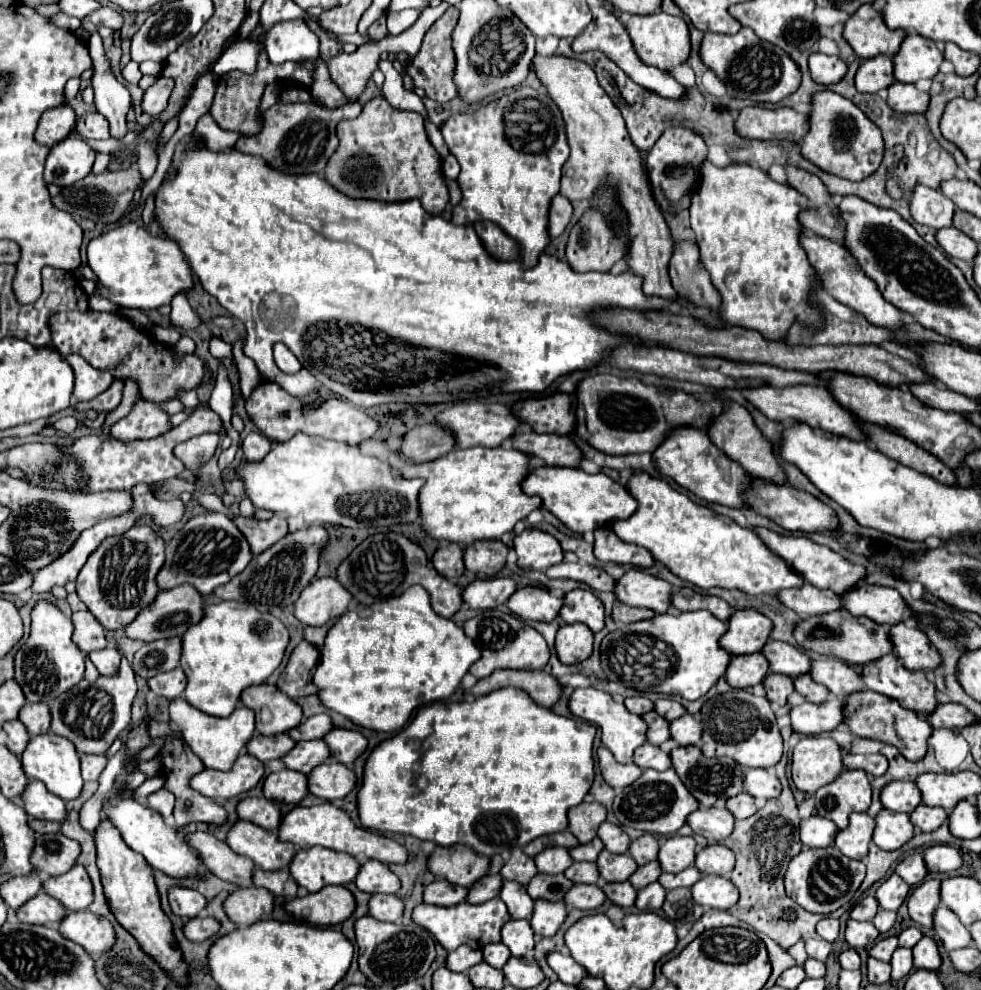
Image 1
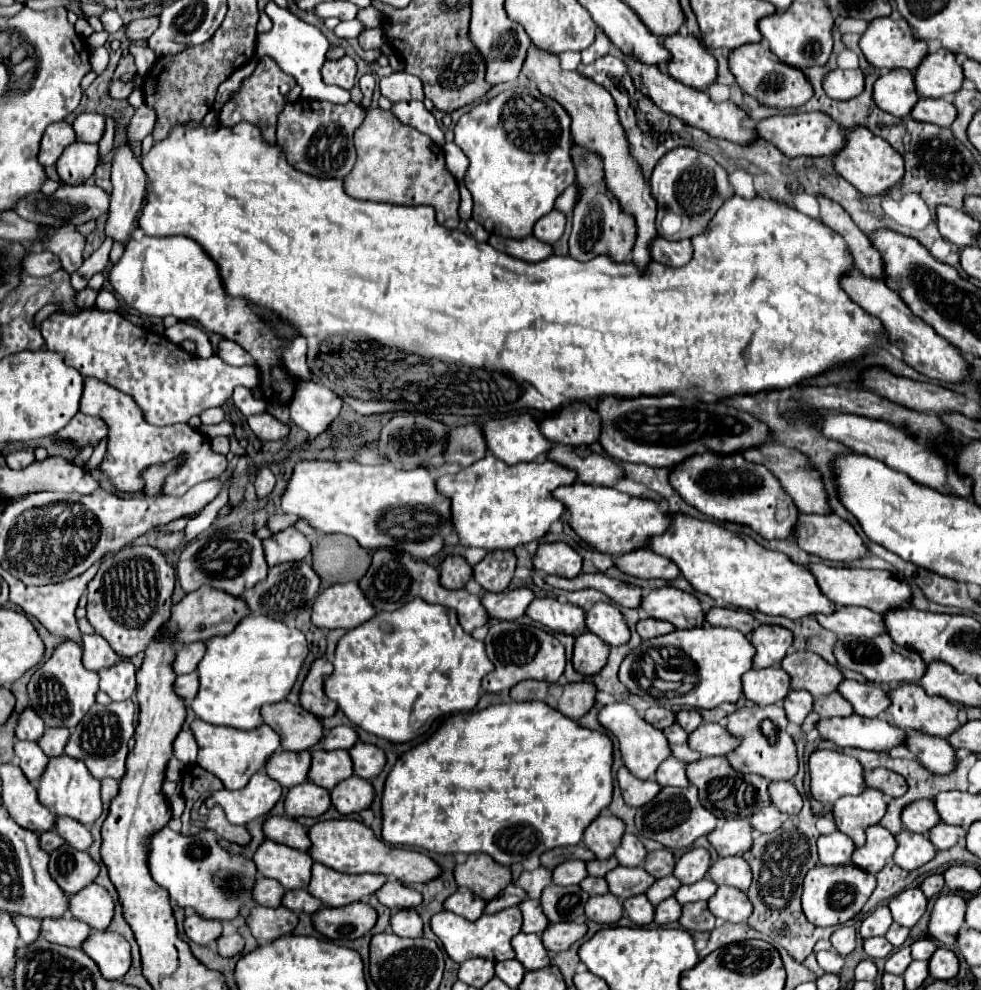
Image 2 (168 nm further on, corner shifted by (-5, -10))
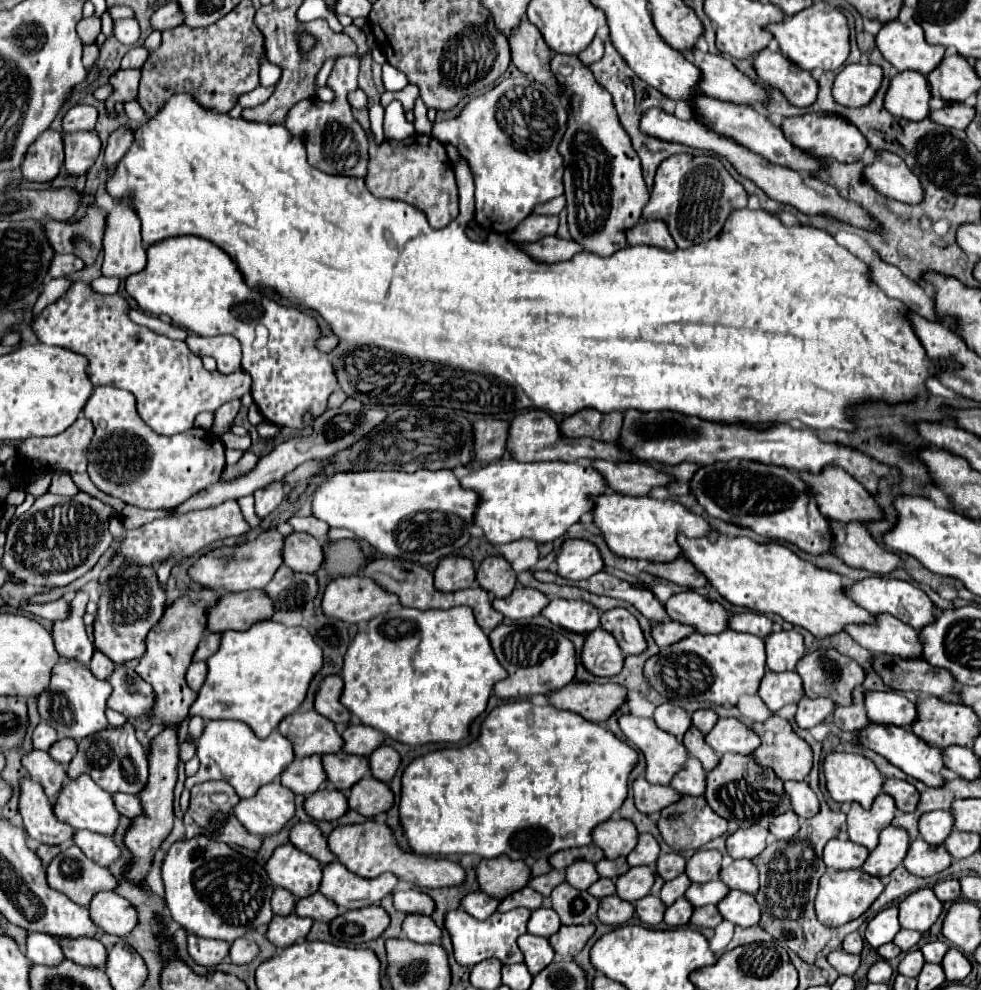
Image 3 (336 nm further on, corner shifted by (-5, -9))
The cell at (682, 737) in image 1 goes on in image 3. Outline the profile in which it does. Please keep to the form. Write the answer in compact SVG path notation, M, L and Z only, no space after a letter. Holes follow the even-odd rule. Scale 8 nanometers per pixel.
M719 718L719 724L715 724L709 734L705 734L705 740L717 756L727 752L751 754L761 744L759 736L735 718Z

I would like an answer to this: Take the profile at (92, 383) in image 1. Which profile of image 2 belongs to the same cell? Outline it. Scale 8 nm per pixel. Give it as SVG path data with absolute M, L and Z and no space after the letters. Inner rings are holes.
M93 377L85 379L85 389L81 397L81 411L85 415L97 415L101 417L107 427L107 455L101 461L103 475L111 481L117 493L143 493L143 479L141 473L149 469L151 465L163 465L173 459L185 457L181 467L173 471L163 481L163 495L181 497L187 493L193 485L209 479L217 479L227 469L227 459L221 453L215 453L211 449L211 441L195 427L191 425L171 425L171 427L153 427L143 421L143 413L139 413L139 405L135 405L131 395L125 395L123 391L103 383L95 381Z

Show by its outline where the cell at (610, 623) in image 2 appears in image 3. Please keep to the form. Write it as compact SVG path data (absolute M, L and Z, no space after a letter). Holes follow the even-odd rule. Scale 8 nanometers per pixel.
M613 608L601 614L601 628L613 632L619 648L625 654L641 654L645 650L645 638L639 622L625 608Z

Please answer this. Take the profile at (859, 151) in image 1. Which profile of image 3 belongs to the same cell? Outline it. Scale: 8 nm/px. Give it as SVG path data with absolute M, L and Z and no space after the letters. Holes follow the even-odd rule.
M877 152L877 160L863 168L863 178L883 196L917 204L923 198L921 182L893 152Z

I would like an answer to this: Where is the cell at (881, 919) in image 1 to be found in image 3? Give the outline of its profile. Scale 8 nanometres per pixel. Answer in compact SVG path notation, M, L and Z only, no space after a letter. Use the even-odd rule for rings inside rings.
M899 930L893 942L895 942L903 952L907 952L907 950L911 950L919 940L921 940L921 934L919 934L919 932L913 932L913 930Z

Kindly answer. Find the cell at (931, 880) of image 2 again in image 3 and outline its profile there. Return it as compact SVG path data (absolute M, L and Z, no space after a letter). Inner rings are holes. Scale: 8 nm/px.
M955 878L937 882L937 884L933 886L933 892L935 892L935 896L937 896L941 902L951 902L951 900L957 900L957 898L961 896L959 882L957 882Z

